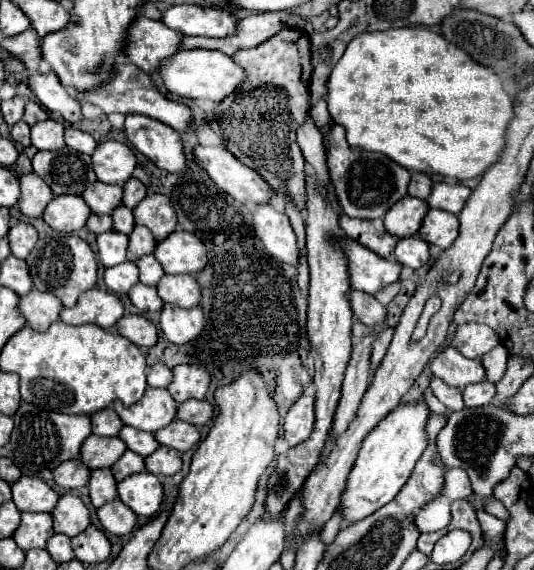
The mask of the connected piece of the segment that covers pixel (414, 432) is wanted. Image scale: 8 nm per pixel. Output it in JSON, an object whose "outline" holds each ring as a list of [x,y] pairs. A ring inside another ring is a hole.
{"outline":[[[423,397],[417,401],[399,403],[363,439],[357,461],[349,473],[347,487],[345,487],[343,497],[341,497],[341,511],[343,511],[345,521],[355,523],[355,521],[375,513],[379,507],[389,503],[401,491],[401,487],[411,477],[415,463],[423,455],[423,449],[427,447],[425,427],[427,427],[429,415],[431,415],[431,409]]]}

